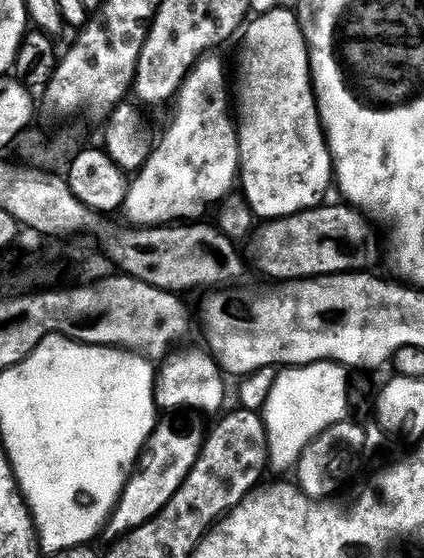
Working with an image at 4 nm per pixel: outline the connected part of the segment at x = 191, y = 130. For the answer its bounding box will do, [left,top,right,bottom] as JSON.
[123,55,241,227]

